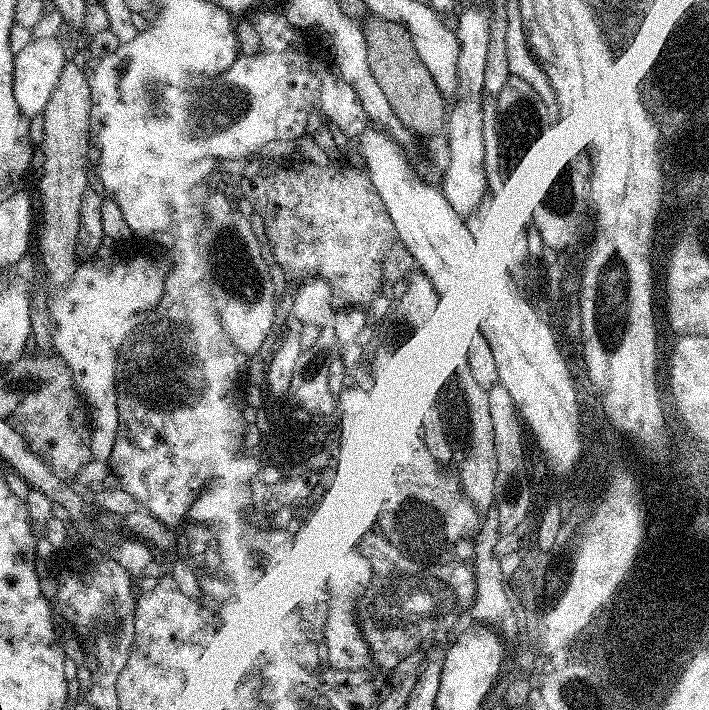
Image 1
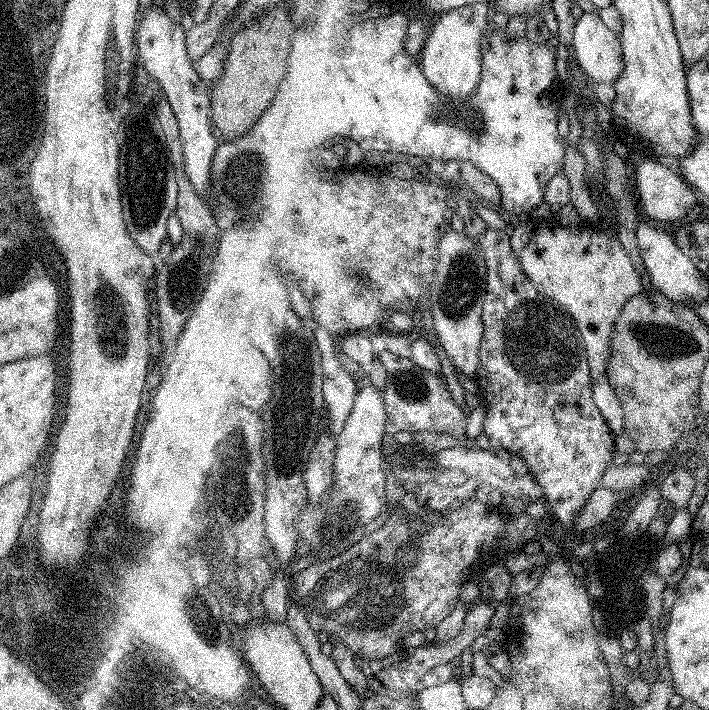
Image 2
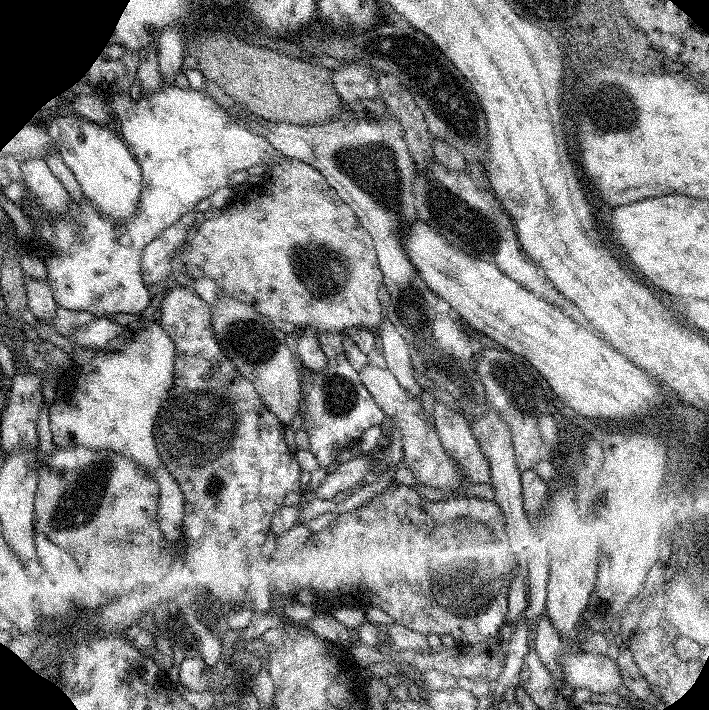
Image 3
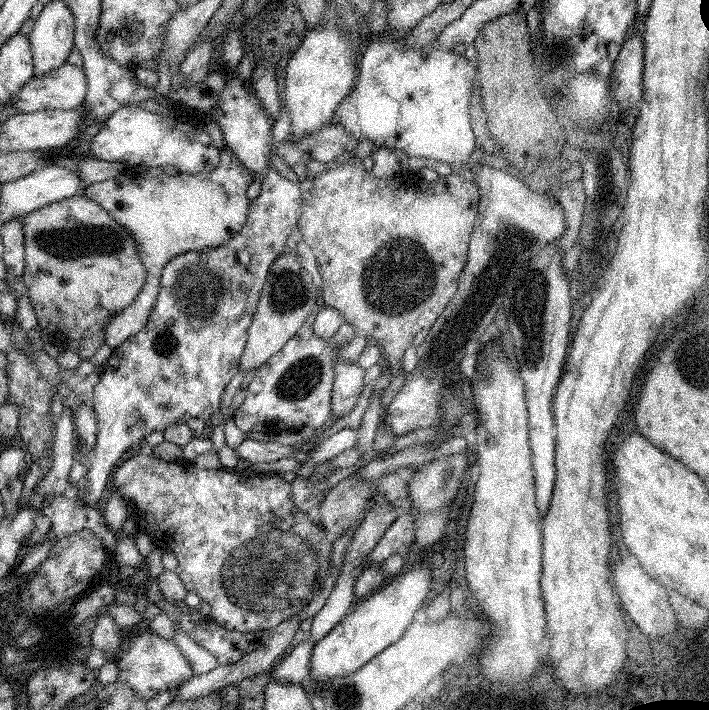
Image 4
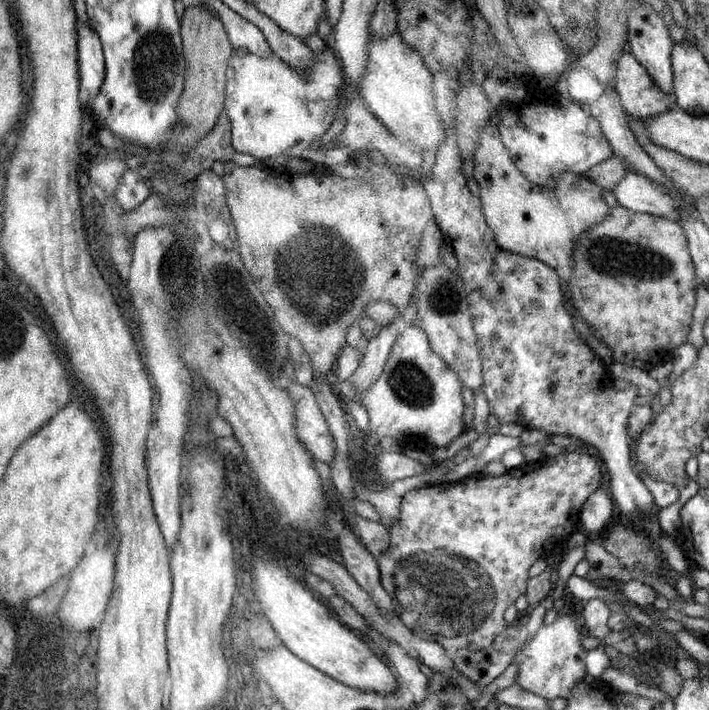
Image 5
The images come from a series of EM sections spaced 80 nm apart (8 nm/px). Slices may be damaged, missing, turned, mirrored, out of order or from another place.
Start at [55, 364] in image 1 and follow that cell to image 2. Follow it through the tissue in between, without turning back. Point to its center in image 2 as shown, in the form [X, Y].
[654, 351]

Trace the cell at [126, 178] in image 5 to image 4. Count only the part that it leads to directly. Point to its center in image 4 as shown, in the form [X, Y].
[572, 198]

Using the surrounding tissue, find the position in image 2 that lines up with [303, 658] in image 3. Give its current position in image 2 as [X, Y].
[555, 608]

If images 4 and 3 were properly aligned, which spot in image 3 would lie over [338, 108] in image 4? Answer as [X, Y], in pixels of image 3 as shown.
[151, 202]

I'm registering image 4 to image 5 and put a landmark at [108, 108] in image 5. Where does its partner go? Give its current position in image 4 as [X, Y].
[611, 107]

